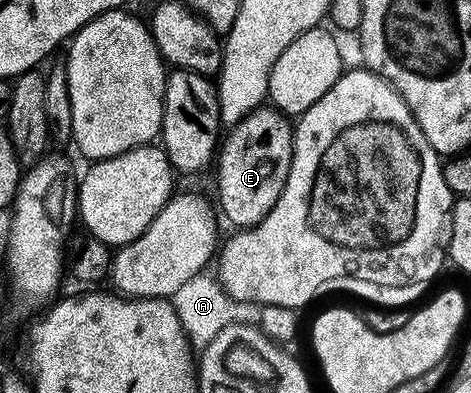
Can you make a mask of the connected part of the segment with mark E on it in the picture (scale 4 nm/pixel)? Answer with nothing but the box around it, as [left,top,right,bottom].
[214,107,293,227]

